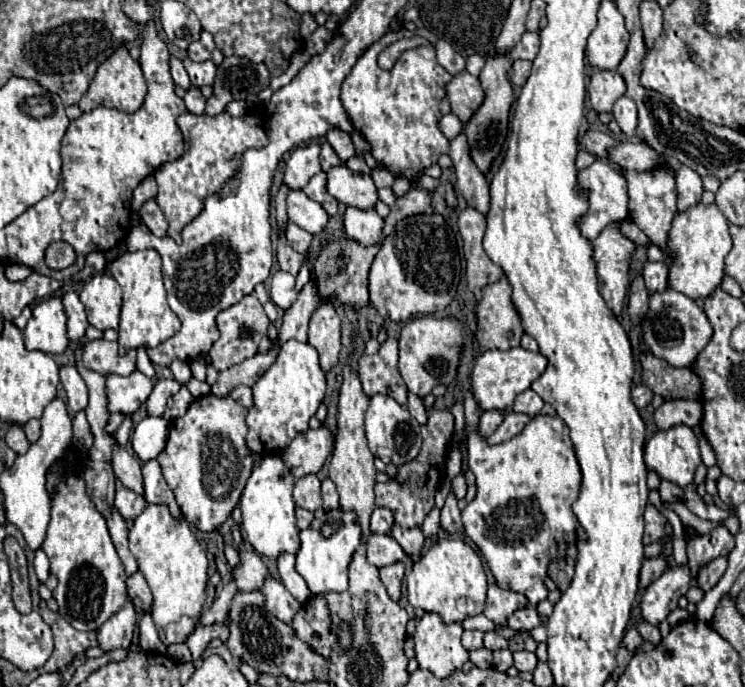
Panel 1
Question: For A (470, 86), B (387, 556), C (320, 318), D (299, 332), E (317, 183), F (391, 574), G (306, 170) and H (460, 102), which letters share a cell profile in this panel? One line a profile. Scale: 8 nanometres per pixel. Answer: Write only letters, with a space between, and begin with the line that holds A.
A H
B
C
D
E
F
G

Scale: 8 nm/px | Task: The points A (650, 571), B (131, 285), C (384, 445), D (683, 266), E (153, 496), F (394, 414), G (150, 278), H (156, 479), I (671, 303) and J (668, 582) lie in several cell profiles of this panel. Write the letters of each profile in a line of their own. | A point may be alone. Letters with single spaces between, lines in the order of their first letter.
A
B G
C F
D
E H
I
J

